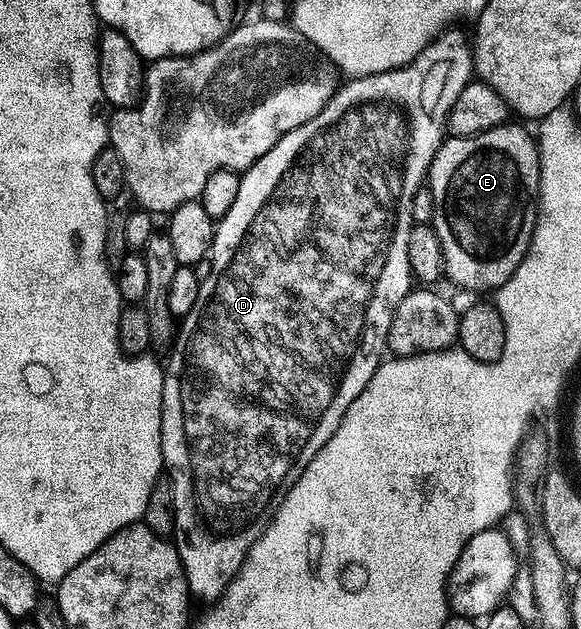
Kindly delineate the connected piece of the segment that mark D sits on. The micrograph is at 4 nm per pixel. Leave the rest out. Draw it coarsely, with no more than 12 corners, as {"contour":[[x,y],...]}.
{"contour":[[445,31],[243,170],[162,443],[214,603],[385,356]]}

